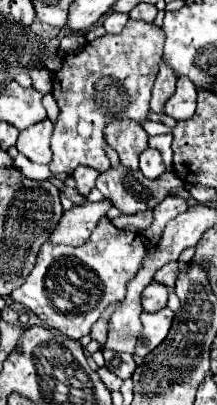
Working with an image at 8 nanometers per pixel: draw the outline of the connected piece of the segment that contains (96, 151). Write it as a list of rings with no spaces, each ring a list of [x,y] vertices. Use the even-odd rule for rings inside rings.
[[[129,20],[127,26],[119,34],[105,34],[101,38],[95,38],[83,50],[75,52],[75,54],[67,54],[63,58],[63,64],[55,72],[55,78],[53,78],[53,98],[59,106],[59,116],[55,122],[53,136],[51,136],[53,158],[49,162],[49,170],[53,174],[61,174],[61,172],[71,174],[77,166],[91,166],[99,172],[107,170],[109,158],[103,150],[103,146],[107,144],[105,136],[103,136],[103,128],[113,118],[119,118],[119,120],[131,118],[139,124],[147,120],[151,86],[159,72],[159,62],[163,56],[163,42],[165,42],[165,34],[155,24]]]

